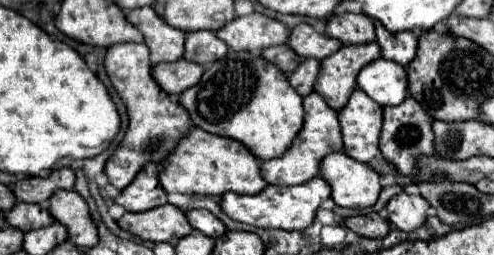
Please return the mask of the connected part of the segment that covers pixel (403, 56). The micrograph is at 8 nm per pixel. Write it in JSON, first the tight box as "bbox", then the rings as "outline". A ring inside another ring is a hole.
{"bbox":[373,22,419,66],"outline":[[[373,22],[373,24],[375,24],[375,36],[377,36],[375,42],[379,42],[379,48],[381,48],[381,58],[407,66],[415,58],[419,38],[413,32],[391,34],[385,26],[381,26],[381,22]]]}

